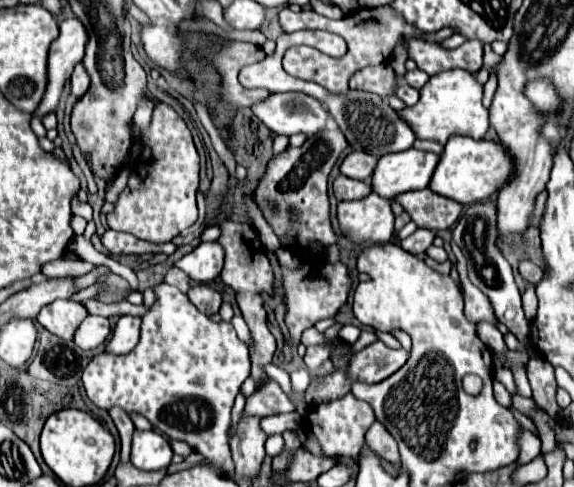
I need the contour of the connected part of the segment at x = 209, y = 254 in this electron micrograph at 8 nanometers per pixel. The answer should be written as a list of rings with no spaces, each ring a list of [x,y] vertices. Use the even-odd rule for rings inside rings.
[[[216,241],[200,243],[192,253],[184,255],[174,263],[174,267],[182,269],[190,279],[198,283],[210,283],[216,279],[224,265],[224,249]]]

